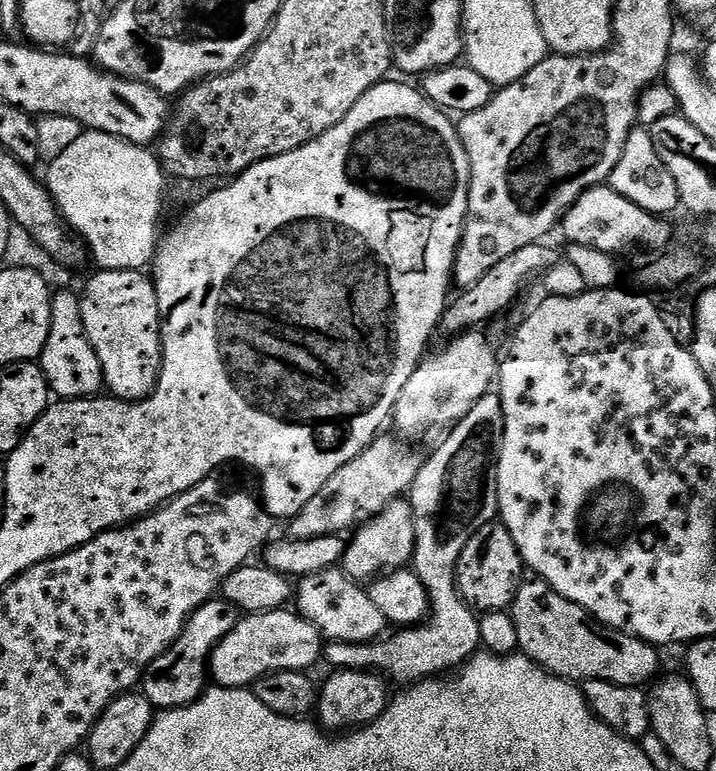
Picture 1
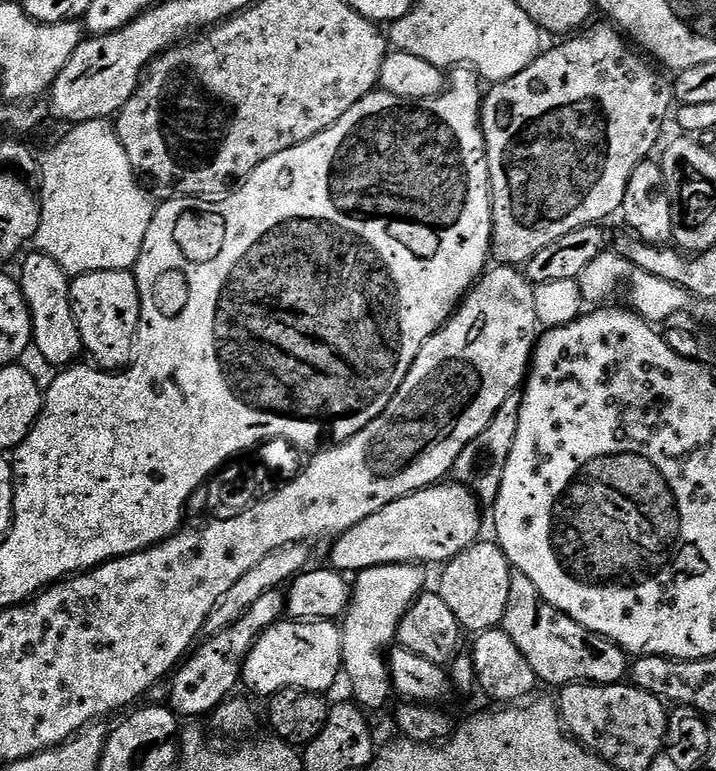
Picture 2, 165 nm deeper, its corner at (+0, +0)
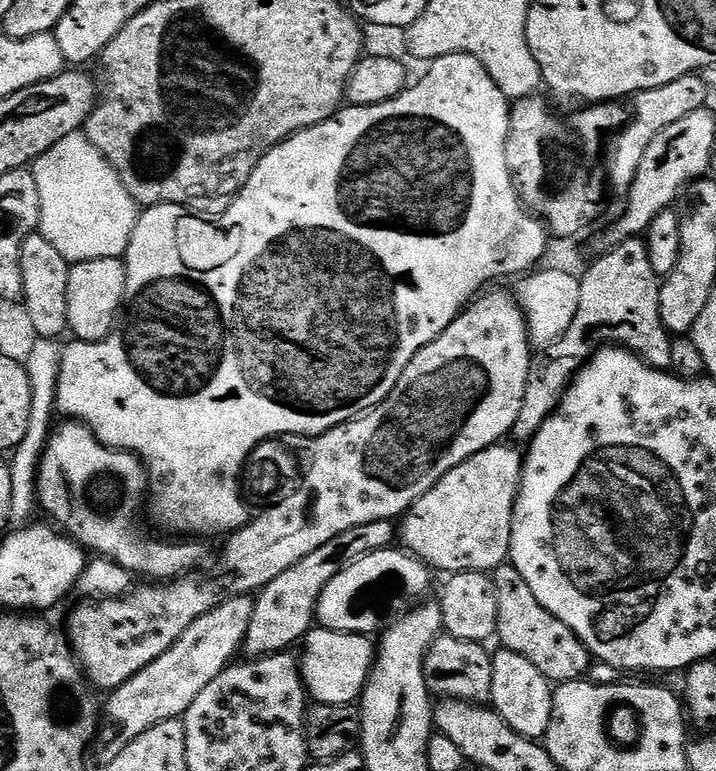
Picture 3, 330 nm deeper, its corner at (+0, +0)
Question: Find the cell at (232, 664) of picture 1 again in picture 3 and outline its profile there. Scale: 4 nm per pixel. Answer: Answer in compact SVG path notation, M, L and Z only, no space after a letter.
M316 626L304 637L300 650L300 677L309 697L315 703L342 706L355 705L359 701L375 659L374 644L369 637Z

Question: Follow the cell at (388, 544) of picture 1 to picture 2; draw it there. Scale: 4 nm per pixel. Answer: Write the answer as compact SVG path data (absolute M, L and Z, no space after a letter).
M383 564L367 568L355 573L354 583L351 585L352 597L348 599L348 611L342 617L340 637L342 638L342 658L344 659L343 675L348 676L352 683L351 699L365 710L384 708L388 699L393 699L394 689L388 672L388 658L386 653L393 647L396 631L410 606L429 587L428 576L419 564Z

